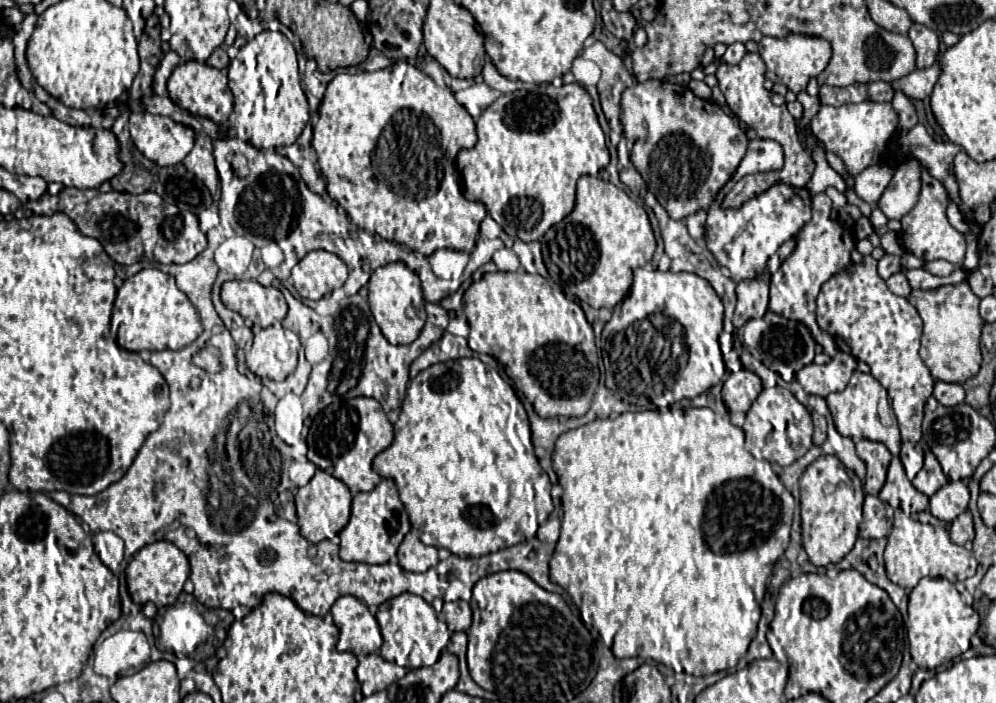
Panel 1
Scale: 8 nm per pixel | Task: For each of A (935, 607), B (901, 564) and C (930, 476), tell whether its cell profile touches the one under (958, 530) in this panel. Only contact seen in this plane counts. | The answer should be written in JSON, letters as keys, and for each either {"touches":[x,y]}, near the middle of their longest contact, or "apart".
{"A":"apart","B":{"touches":[954,542]},"C":"apart"}

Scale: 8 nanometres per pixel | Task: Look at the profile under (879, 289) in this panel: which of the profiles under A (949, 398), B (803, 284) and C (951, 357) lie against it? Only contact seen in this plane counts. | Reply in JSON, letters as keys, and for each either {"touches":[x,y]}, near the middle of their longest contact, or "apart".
{"A":{"touches":[933,387]},"B":{"touches":[815,308]},"C":{"touches":[920,338]}}

